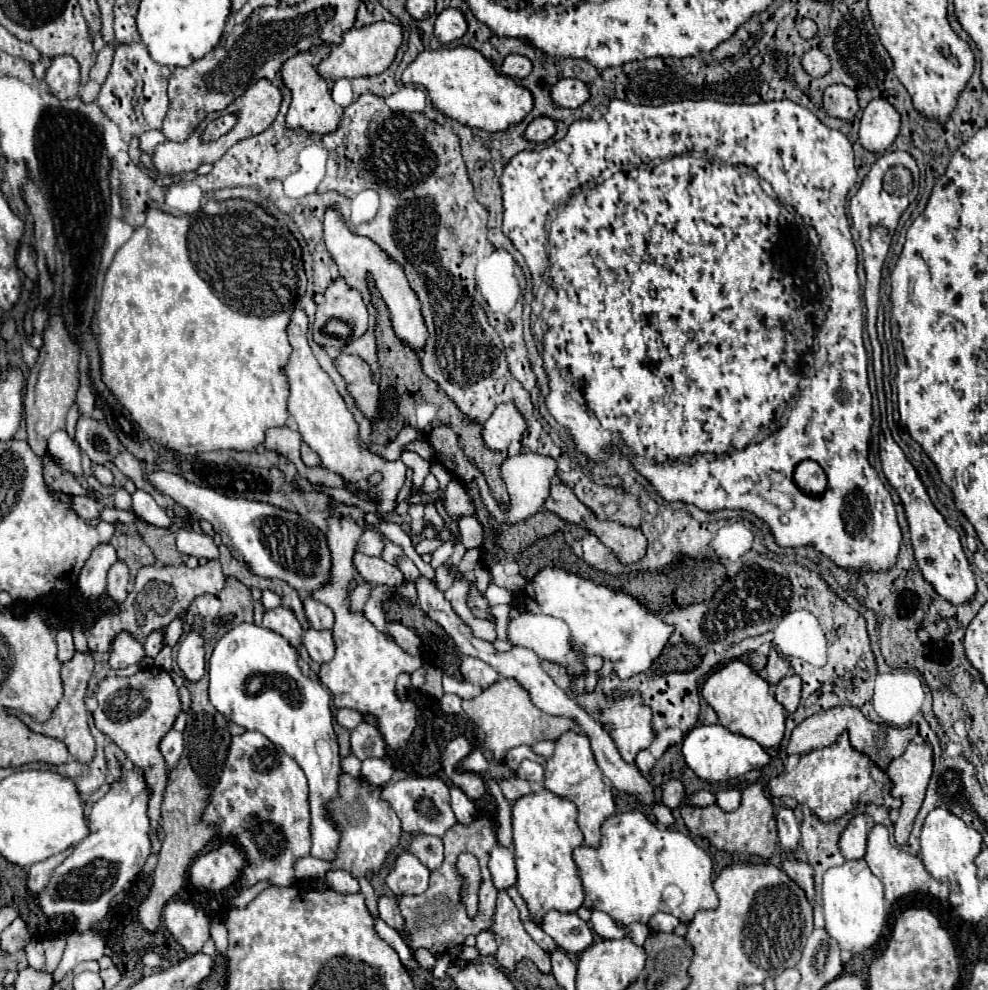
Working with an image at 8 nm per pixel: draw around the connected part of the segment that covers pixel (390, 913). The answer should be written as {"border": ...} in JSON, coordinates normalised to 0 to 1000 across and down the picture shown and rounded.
{"border":[[[385,906],[383,908],[383,922],[385,926],[399,938],[407,936],[407,924],[403,920],[403,912],[397,906]]]}

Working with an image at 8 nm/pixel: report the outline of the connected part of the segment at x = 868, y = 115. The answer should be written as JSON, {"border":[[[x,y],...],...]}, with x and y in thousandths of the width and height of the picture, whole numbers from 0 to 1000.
{"border":[[[885,100],[872,114],[868,140],[877,153],[895,155],[911,134],[911,116],[895,100]]]}

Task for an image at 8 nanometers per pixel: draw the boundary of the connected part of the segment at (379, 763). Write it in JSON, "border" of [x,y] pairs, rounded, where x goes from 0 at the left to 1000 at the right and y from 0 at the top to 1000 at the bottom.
{"border":[[[370,767],[366,771],[366,785],[383,795],[389,795],[397,787],[399,775],[393,767]]]}

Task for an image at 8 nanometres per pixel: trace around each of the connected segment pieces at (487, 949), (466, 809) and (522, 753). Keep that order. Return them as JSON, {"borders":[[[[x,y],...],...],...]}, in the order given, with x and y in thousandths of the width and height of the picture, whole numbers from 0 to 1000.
{"borders":[[[[486,940],[482,944],[482,959],[484,963],[500,963],[504,959],[504,948],[500,948],[496,940]]],[[[457,795],[455,797],[455,803],[457,803],[457,817],[460,817],[460,823],[464,827],[464,831],[468,833],[476,833],[480,829],[480,809],[474,807],[464,795]]],[[[528,753],[528,755],[522,755],[522,757],[516,757],[516,759],[514,759],[514,763],[512,763],[512,773],[520,779],[520,777],[524,777],[526,769],[530,769],[530,767],[543,769],[543,771],[547,771],[547,773],[553,771],[553,767],[551,767],[549,763],[545,763],[543,759],[538,759],[538,755]]]]}

